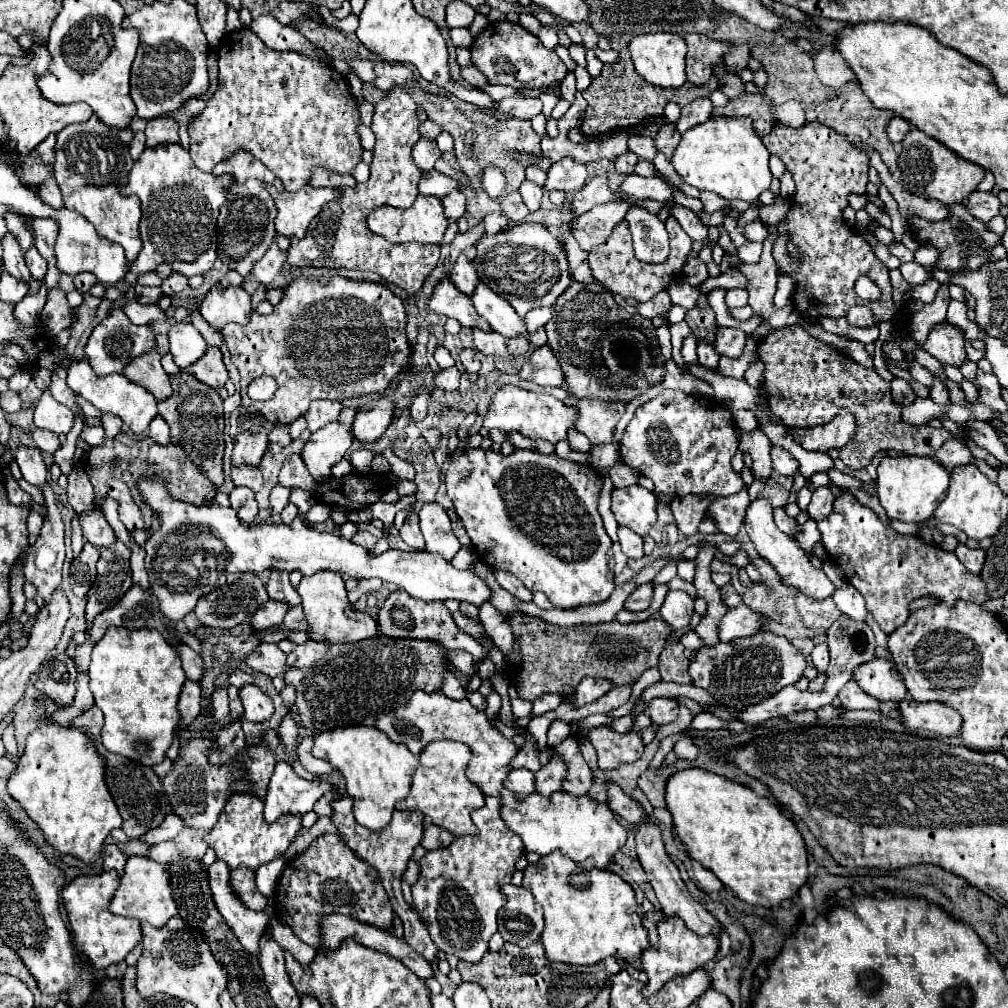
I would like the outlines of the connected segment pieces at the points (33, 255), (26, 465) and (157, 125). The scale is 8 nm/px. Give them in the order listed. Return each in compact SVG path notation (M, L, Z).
M30 248L30 250L24 254L24 258L26 258L26 266L28 266L30 274L32 274L36 280L42 280L44 274L46 274L46 262L44 262L44 258L40 256L40 252L38 252L36 248Z
M20 446L14 458L22 470L22 476L26 482L42 488L46 482L46 464L42 460L42 454L38 448L28 448Z
M166 116L148 120L146 146L152 148L158 144L168 144L168 142L178 142L178 124Z

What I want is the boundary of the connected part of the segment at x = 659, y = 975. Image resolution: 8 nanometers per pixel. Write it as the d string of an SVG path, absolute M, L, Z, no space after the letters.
M678 918L662 920L658 924L658 934L660 934L658 946L642 952L642 972L646 972L646 976L648 976L648 982L642 988L644 996L652 996L674 976L682 976L682 974L688 974L696 968L706 966L718 952L718 938L716 936L698 936L696 932L688 930L686 924L680 922Z

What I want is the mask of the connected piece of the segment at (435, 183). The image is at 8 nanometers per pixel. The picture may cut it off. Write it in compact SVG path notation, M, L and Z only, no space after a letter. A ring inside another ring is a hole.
M438 170L424 172L422 178L420 178L420 184L418 184L420 194L424 194L424 196L436 196L436 198L444 198L446 194L450 194L456 188L460 188L460 184L454 178L442 174Z

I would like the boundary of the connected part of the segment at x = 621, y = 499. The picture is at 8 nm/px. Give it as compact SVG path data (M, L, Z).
M638 484L612 492L612 512L618 524L634 530L638 536L646 536L656 524L656 504L658 498Z

